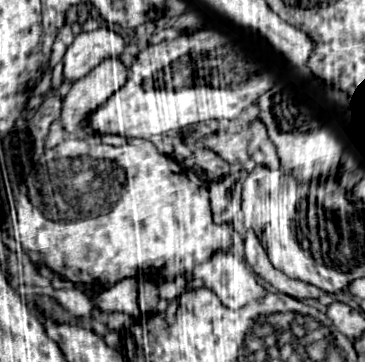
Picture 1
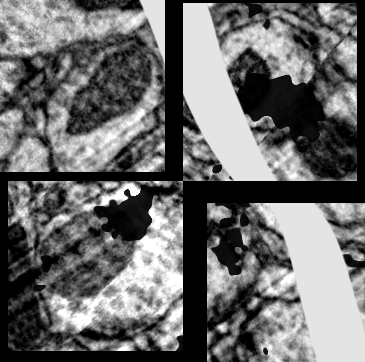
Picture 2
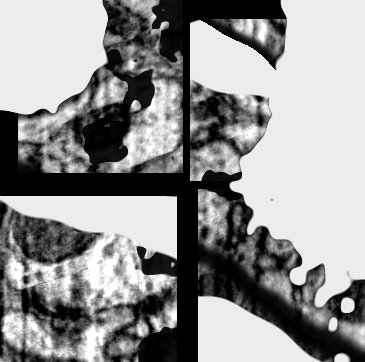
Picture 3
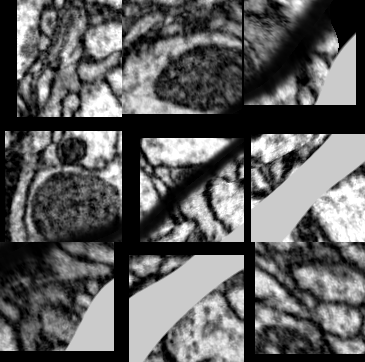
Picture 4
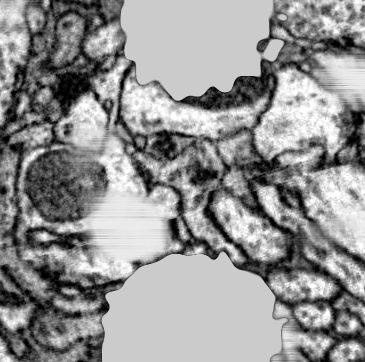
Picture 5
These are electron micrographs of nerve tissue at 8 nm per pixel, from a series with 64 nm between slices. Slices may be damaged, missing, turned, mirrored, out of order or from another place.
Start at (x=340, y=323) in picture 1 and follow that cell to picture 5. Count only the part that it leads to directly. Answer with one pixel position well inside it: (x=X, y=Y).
(x=312, y=316)

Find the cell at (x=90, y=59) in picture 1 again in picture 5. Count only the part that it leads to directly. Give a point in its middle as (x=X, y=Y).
(x=110, y=38)

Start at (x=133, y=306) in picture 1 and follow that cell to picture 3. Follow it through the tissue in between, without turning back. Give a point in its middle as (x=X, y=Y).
(x=84, y=341)

